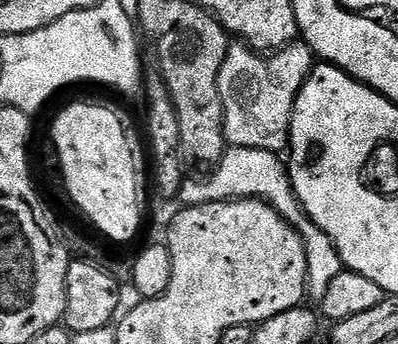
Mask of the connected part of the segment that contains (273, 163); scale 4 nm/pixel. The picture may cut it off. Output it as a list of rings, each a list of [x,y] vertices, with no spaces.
[[[228,147],[215,171],[206,178],[188,179],[179,189],[178,199],[184,205],[209,204],[212,200],[264,200],[283,215],[283,218],[299,231],[300,238],[305,242],[307,251],[307,296],[312,301],[325,298],[325,290],[339,272],[344,271],[343,259],[337,254],[329,234],[325,234],[299,207],[299,199],[291,188],[291,173],[288,165],[283,164],[278,155],[256,148]]]

